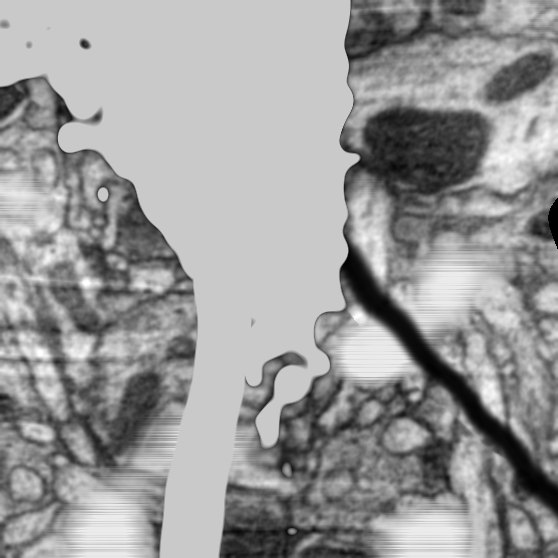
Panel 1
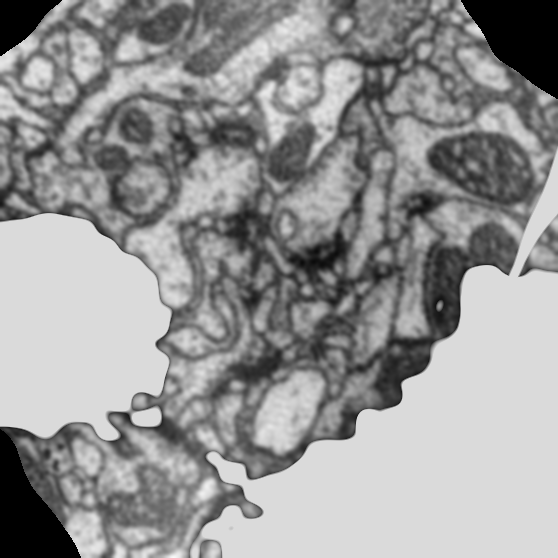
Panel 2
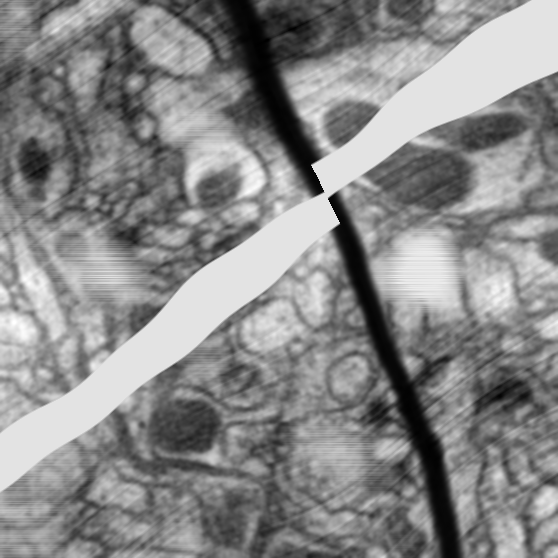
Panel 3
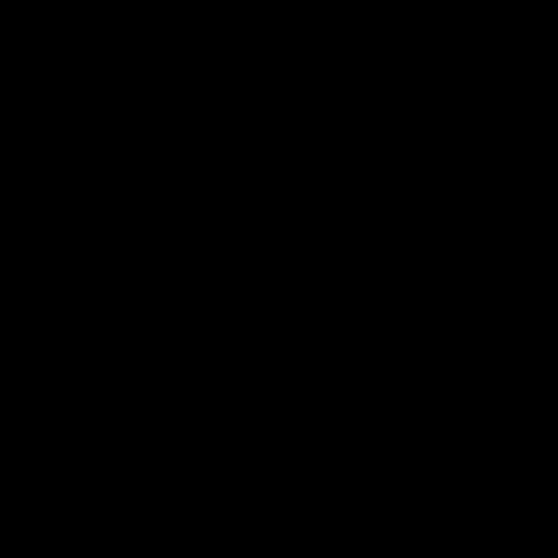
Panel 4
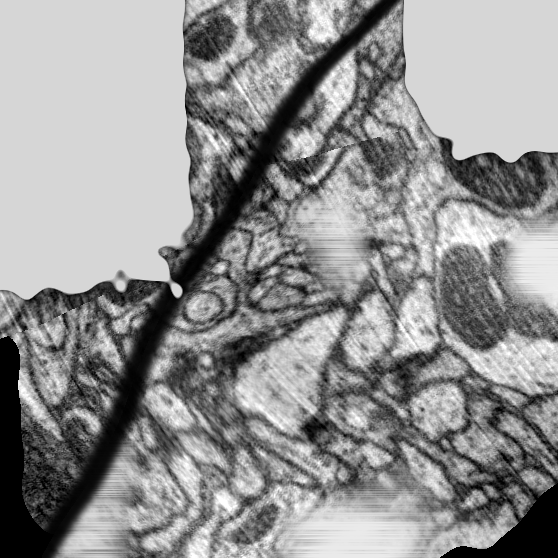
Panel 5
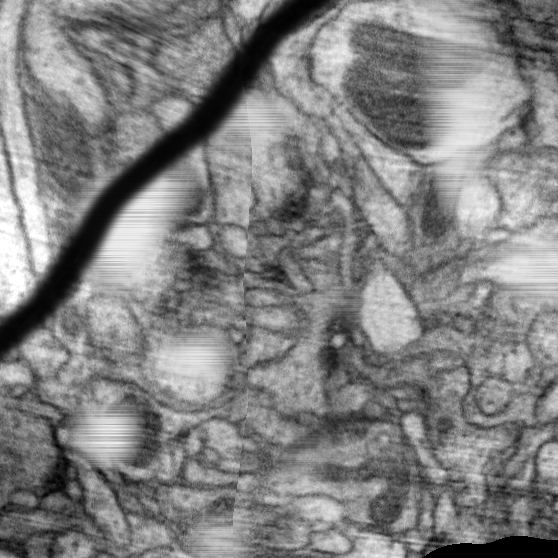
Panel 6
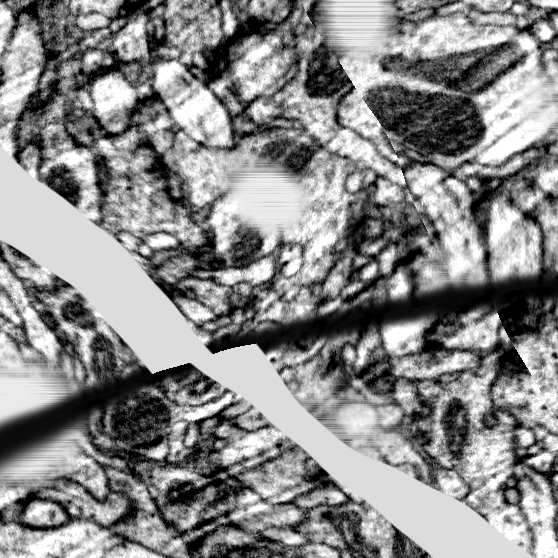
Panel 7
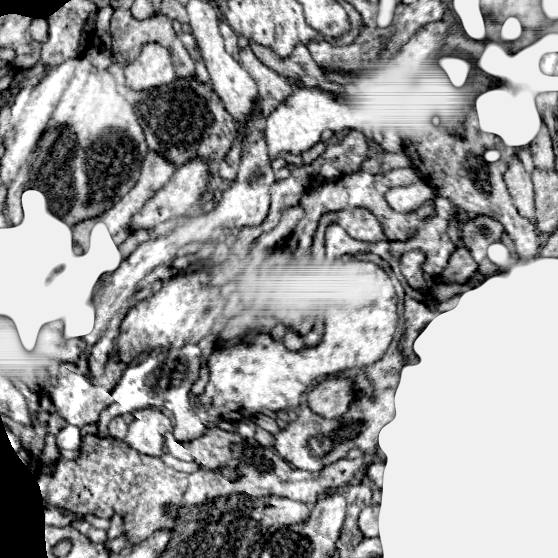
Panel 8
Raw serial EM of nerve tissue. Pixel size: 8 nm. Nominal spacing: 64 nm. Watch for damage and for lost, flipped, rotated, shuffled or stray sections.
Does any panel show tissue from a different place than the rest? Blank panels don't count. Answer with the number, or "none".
none

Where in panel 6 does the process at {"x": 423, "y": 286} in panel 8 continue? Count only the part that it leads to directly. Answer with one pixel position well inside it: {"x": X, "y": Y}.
{"x": 221, "y": 435}

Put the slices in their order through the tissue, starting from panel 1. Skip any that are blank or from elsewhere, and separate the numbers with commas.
1, 3, 7, 5, 6, 2, 8

